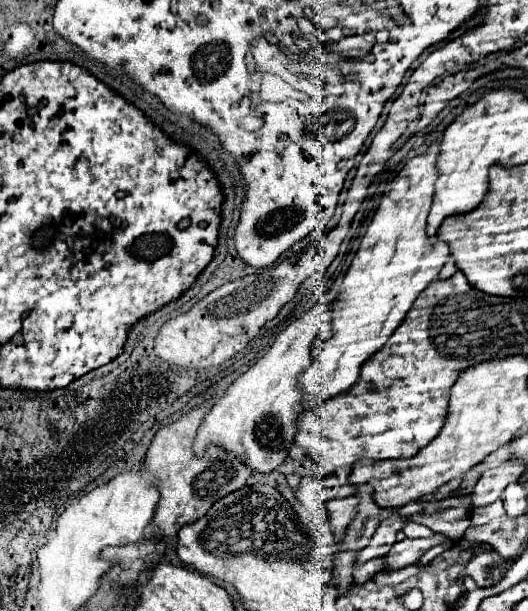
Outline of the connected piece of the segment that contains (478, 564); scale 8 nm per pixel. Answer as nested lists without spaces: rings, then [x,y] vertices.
[[[485,551],[483,554],[472,559],[466,568],[460,573],[460,578],[470,576],[476,582],[478,587],[494,586],[499,581],[492,581],[490,577],[485,577],[485,569],[494,563],[503,563],[508,561],[502,558],[497,552],[489,553]]]

